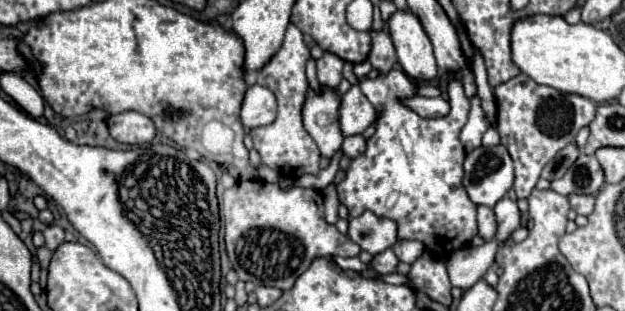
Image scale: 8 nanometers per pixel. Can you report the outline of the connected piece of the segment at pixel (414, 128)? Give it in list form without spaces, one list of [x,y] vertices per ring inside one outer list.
[[[398,69],[378,75],[376,79],[360,81],[360,89],[366,99],[374,105],[378,119],[376,119],[376,133],[366,141],[366,151],[352,159],[350,167],[346,169],[346,177],[338,185],[338,199],[342,205],[348,207],[350,217],[362,215],[366,209],[378,217],[386,217],[396,221],[398,237],[422,241],[426,251],[438,253],[446,257],[446,253],[454,253],[470,243],[470,239],[478,233],[476,229],[476,205],[470,201],[462,179],[464,179],[464,155],[466,149],[460,141],[460,131],[466,125],[470,109],[452,109],[446,117],[440,119],[422,119],[416,111],[404,105],[404,99],[410,99],[418,93],[418,87],[412,79]]]

